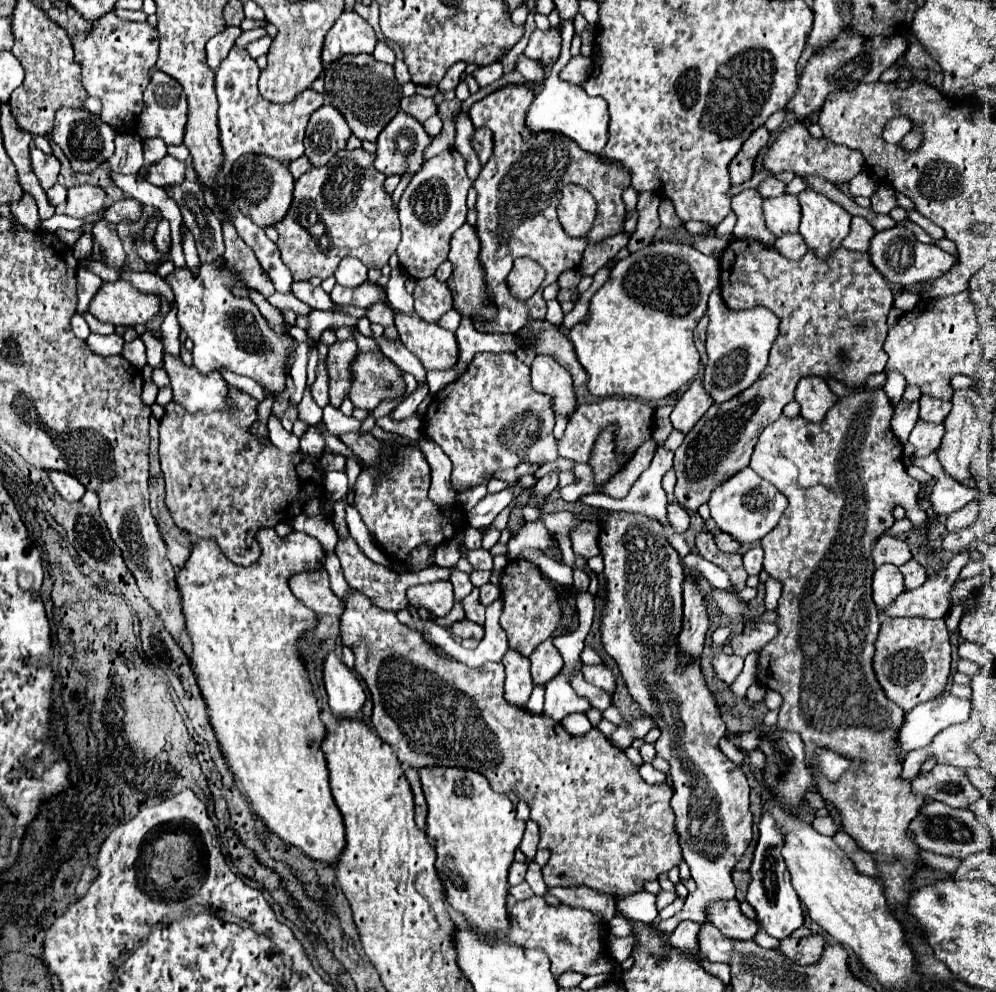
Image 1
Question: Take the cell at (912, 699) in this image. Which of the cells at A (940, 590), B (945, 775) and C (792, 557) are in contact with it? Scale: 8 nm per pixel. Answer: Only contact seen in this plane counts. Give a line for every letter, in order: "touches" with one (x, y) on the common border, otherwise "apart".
A: touches (913, 616)
B: apart
C: touches (874, 671)

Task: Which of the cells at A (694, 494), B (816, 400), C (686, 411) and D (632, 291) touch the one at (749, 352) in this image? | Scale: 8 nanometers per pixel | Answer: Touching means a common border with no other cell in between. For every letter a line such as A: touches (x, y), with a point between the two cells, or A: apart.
A: touches (769, 350)
B: apart
C: touches (707, 392)
D: touches (708, 300)

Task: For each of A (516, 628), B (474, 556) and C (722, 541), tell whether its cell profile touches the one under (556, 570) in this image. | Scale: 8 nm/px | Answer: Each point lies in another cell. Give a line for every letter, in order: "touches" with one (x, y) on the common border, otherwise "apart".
A: touches (542, 571)
B: apart
C: apart

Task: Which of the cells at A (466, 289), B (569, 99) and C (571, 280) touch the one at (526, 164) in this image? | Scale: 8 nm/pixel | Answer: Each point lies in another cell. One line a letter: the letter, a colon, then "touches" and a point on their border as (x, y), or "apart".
A: touches (486, 282)
B: touches (553, 131)
C: touches (564, 271)

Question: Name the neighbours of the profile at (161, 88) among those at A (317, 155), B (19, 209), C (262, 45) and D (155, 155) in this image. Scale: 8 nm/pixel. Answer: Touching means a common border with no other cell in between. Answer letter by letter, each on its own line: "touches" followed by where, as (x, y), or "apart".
A: apart
B: apart
C: apart
D: touches (157, 137)

